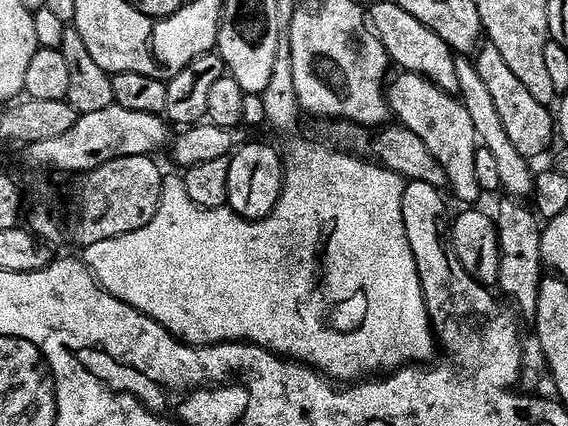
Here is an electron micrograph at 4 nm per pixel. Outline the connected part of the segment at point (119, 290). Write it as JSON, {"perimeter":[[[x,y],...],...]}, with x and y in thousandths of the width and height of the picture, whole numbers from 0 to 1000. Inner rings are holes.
{"perimeter":[[[542,326],[509,331],[507,357],[502,352],[496,364],[500,432],[493,460],[477,500],[460,514],[430,514],[400,481],[352,486],[335,472],[335,453],[327,453],[327,434],[315,408],[290,408],[283,425],[283,467],[264,519],[234,545],[148,575],[148,624],[162,638],[176,671],[208,697],[208,707],[222,707],[222,716],[257,735],[257,744],[278,754],[278,763],[285,763],[317,803],[335,805],[342,815],[361,815],[364,805],[452,805],[470,824],[482,824],[488,833],[519,843],[523,852],[555,862],[585,894],[627,894],[636,885],[688,876],[720,854],[739,857],[759,845],[761,815],[764,817],[761,761],[754,756],[754,721],[746,711],[736,631],[729,622],[729,594],[722,594],[722,566],[715,566],[715,538],[708,528],[708,444],[715,425],[701,406],[671,392],[667,380],[614,364],[609,354],[593,354],[590,345],[565,336],[548,336]]]}

